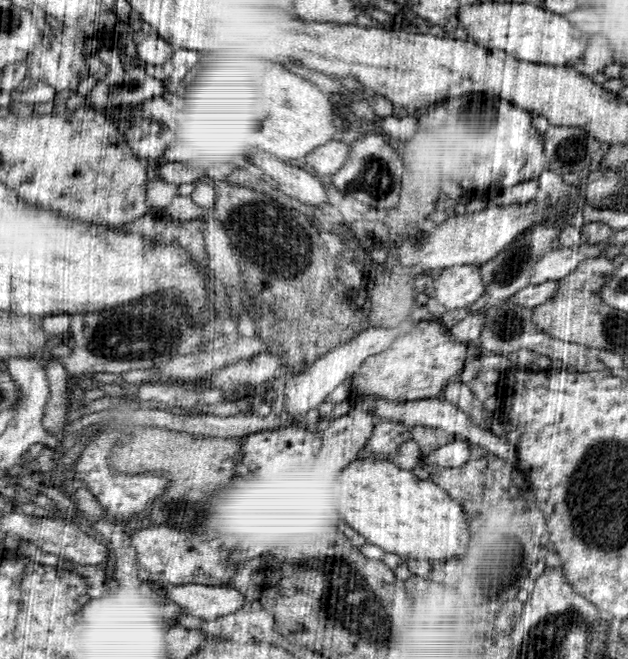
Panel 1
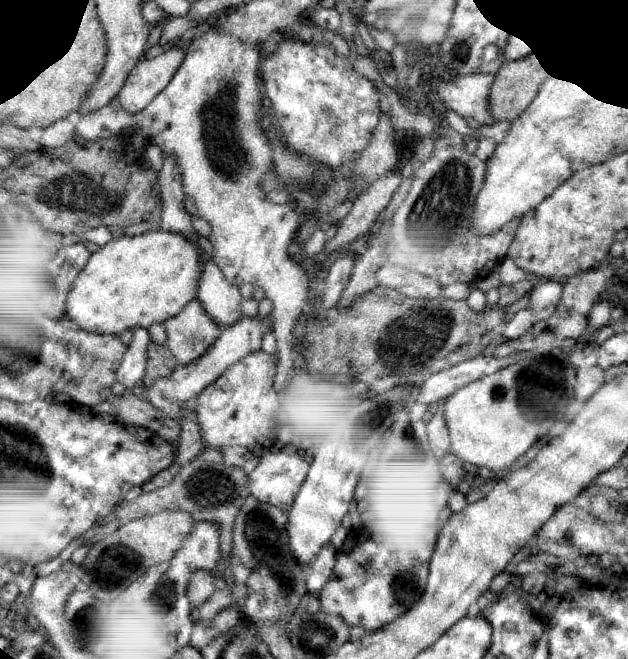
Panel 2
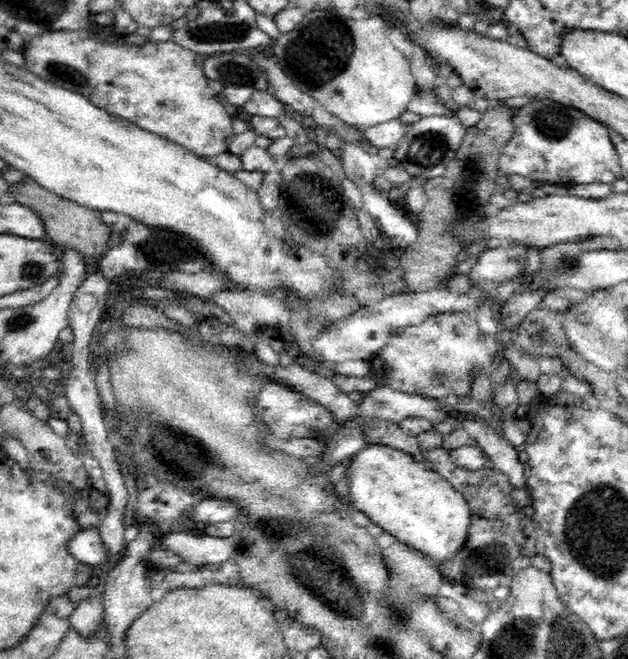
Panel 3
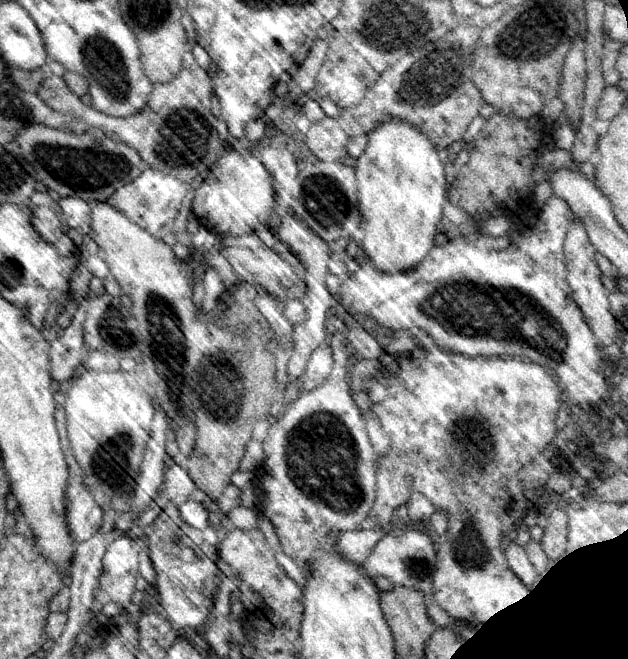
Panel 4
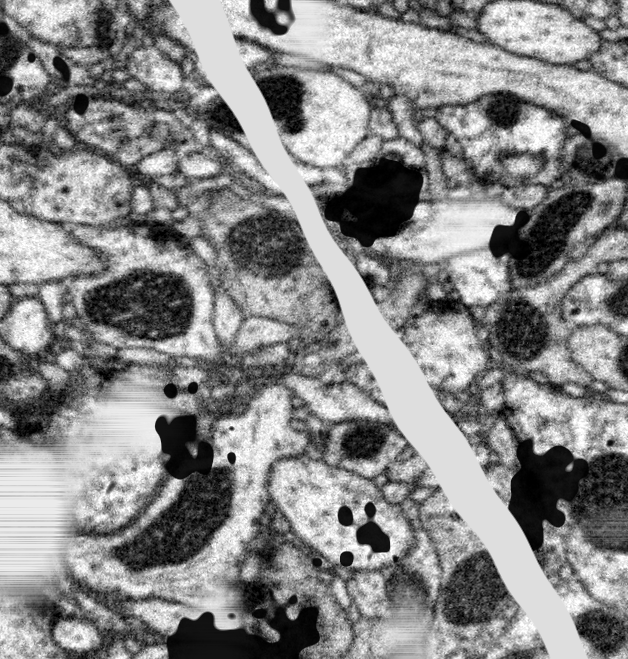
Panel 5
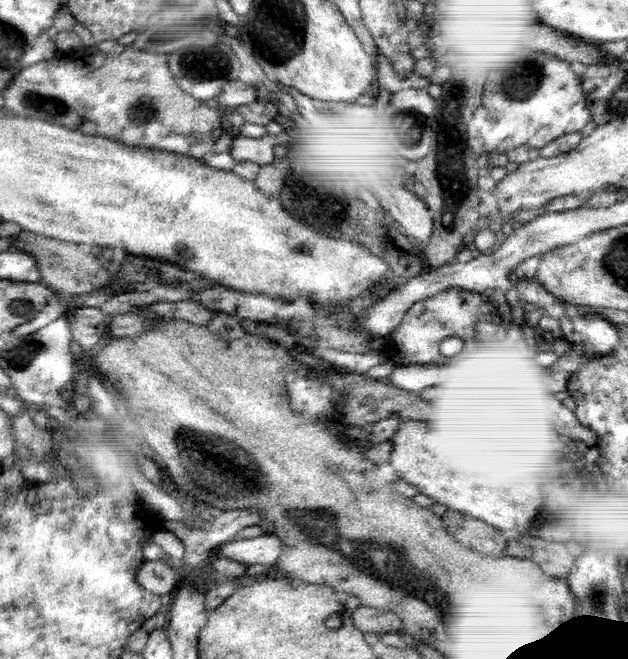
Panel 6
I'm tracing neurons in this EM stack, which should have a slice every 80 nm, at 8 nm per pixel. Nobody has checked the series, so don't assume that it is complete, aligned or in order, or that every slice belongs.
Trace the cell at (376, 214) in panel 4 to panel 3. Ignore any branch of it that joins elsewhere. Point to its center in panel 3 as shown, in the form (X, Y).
(415, 504)

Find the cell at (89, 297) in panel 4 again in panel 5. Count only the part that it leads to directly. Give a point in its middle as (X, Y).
(404, 113)

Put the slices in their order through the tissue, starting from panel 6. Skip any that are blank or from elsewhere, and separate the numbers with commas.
6, 3, 1, 2, 5, 4

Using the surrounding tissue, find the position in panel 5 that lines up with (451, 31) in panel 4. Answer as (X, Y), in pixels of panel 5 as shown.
(438, 635)

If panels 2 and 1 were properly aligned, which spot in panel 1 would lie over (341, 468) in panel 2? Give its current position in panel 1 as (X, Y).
(418, 242)

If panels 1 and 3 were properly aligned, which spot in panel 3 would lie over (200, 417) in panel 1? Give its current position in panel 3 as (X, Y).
(213, 342)

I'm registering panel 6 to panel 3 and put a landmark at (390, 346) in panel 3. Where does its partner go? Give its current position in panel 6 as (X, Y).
(407, 323)

